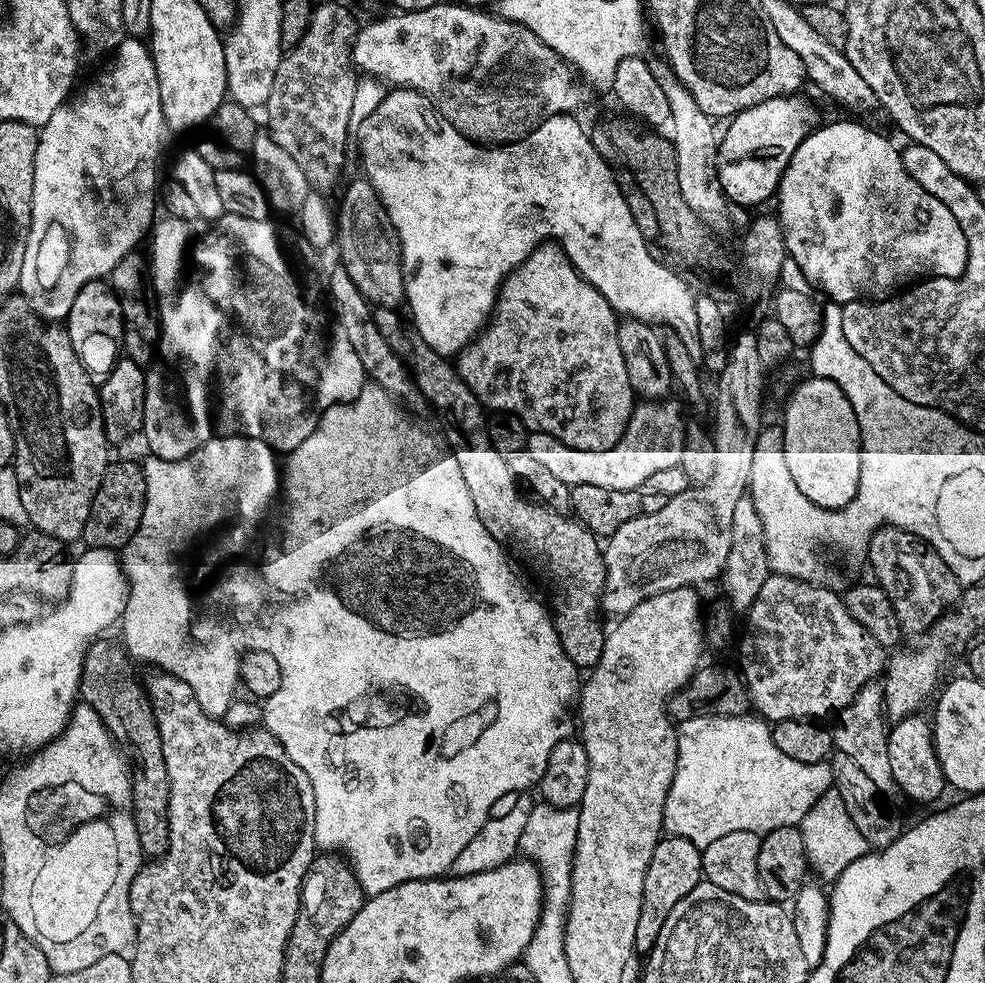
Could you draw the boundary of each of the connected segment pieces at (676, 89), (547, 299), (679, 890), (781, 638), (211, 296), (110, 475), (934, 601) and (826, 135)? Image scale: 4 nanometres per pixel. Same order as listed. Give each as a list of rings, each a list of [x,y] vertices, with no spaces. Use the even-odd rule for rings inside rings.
[[[663,59],[650,62],[651,73],[658,86],[666,95],[666,102],[670,105],[671,118],[669,120],[670,139],[675,148],[678,180],[682,189],[682,196],[686,200],[686,204],[703,220],[707,229],[713,233],[720,234],[728,226],[730,218],[728,214],[728,195],[719,178],[719,170],[717,168],[719,137],[715,132],[713,119],[695,102],[693,95],[690,94],[673,70],[669,67],[667,61]]]
[[[545,242],[539,244],[528,255],[526,262],[519,264],[504,279],[500,292],[496,295],[496,306],[492,309],[488,323],[484,325],[484,331],[475,340],[467,344],[455,357],[456,371],[464,379],[466,386],[470,386],[470,390],[479,398],[485,409],[492,412],[512,412],[532,432],[550,434],[554,438],[558,438],[558,442],[562,442],[571,448],[594,450],[595,452],[606,450],[610,446],[614,446],[622,438],[622,434],[632,417],[632,409],[634,407],[634,393],[630,380],[627,378],[621,347],[618,346],[619,325],[618,314],[612,309],[610,302],[606,302],[606,298],[602,298],[602,294],[598,294],[598,290],[594,286],[590,286],[590,282],[586,282],[586,278],[582,278],[582,274],[572,265],[564,249],[555,242]]]
[[[665,835],[654,846],[654,854],[650,857],[650,866],[646,866],[646,882],[642,886],[642,910],[638,914],[638,927],[634,930],[635,951],[647,954],[658,942],[658,934],[662,926],[666,926],[666,918],[670,918],[670,910],[694,890],[694,886],[702,883],[704,867],[702,866],[702,849],[694,846],[686,838]]]
[[[770,574],[758,598],[754,598],[754,606],[746,614],[748,633],[740,644],[739,667],[748,687],[751,707],[769,722],[827,721],[827,716],[835,717],[858,694],[858,690],[862,690],[862,686],[873,683],[886,667],[886,649],[874,642],[854,618],[850,618],[841,593],[824,587],[828,586]]]
[[[222,215],[217,220],[179,220],[173,216],[157,219],[150,232],[150,284],[154,289],[154,303],[158,313],[158,359],[147,369],[145,386],[145,408],[142,435],[148,443],[153,457],[158,460],[181,460],[217,435],[216,420],[220,424],[236,424],[235,435],[246,436],[250,440],[262,440],[277,453],[293,452],[316,428],[320,415],[330,406],[345,404],[364,388],[366,377],[358,354],[354,354],[346,334],[342,334],[339,324],[334,322],[326,299],[326,284],[316,273],[313,253],[299,235],[291,236],[283,232],[271,219],[251,220],[241,216]]]
[[[120,460],[109,463],[106,474],[98,486],[98,494],[94,494],[94,502],[90,506],[90,518],[86,518],[86,526],[82,537],[88,548],[127,549],[140,529],[144,517],[146,502],[146,478],[144,469],[132,460]]]
[[[887,526],[870,538],[866,563],[872,567],[875,583],[894,602],[901,633],[919,637],[941,614],[960,598],[962,585],[946,562],[922,538],[901,528]]]
[[[836,120],[833,124],[823,125],[821,123],[814,127],[798,146],[781,176],[774,200],[780,203],[778,219],[784,231],[784,246],[787,255],[794,262],[798,262],[802,274],[806,274],[809,285],[813,289],[817,288],[818,291],[825,292],[829,301],[843,306],[855,300],[873,302],[887,300],[897,295],[905,286],[911,285],[921,278],[933,276],[955,278],[966,270],[968,243],[966,234],[962,234],[962,226],[958,226],[958,218],[954,218],[954,214],[950,214],[950,210],[946,210],[946,206],[942,206],[942,202],[938,202],[938,198],[934,198],[934,194],[926,194],[926,190],[922,190],[922,186],[918,186],[918,182],[914,182],[914,178],[910,178],[910,174],[906,174],[906,166],[902,162],[900,154],[901,149],[895,148],[882,133],[875,132],[874,129],[867,128],[864,124],[855,124],[852,120]]]

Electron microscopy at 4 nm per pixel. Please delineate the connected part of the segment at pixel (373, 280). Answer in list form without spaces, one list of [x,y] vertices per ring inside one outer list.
[[[350,180],[347,181],[349,184],[344,192],[344,202],[338,208],[336,238],[340,248],[339,263],[346,274],[354,278],[354,286],[362,290],[369,304],[376,308],[399,309],[405,303],[400,239],[369,180]]]

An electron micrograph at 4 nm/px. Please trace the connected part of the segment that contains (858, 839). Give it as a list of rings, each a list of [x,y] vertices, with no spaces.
[[[834,786],[829,788],[826,794],[810,808],[798,827],[802,834],[803,845],[806,847],[808,865],[814,874],[816,872],[826,881],[822,881],[826,884],[835,883],[851,862],[864,856],[870,850],[866,838],[862,836],[862,832],[858,830],[858,826],[850,817],[841,792]]]

